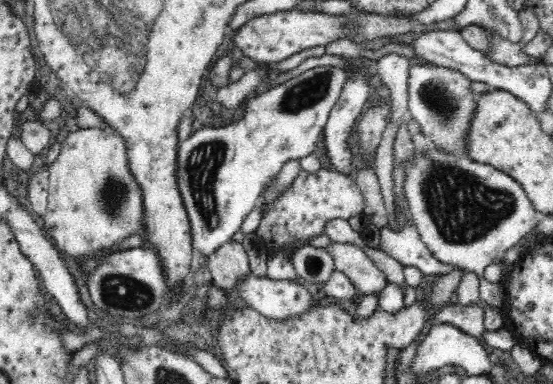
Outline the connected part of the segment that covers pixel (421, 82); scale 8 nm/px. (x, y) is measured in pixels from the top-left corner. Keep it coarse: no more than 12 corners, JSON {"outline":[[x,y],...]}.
{"outline":[[410,68],[408,116],[434,148],[469,157],[481,97],[465,73]]}

